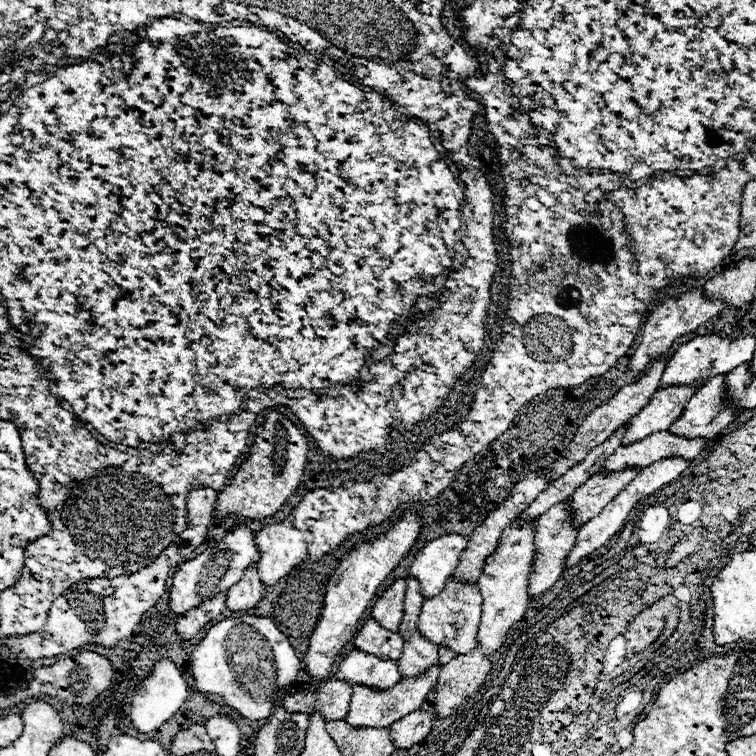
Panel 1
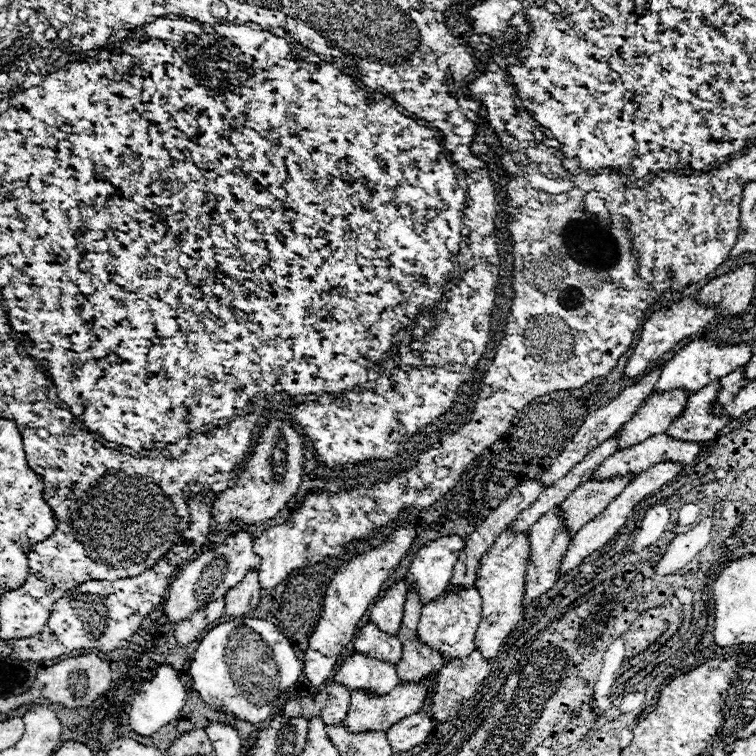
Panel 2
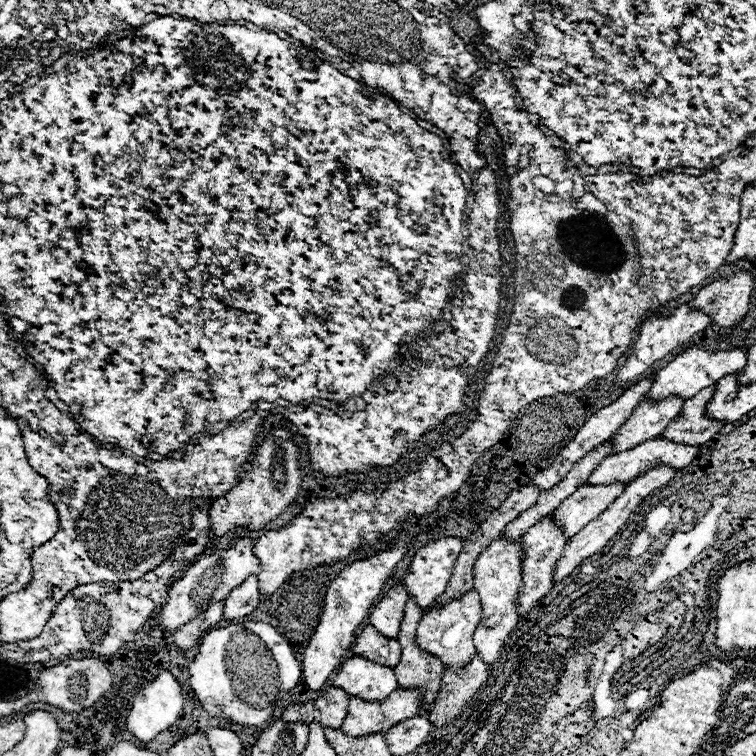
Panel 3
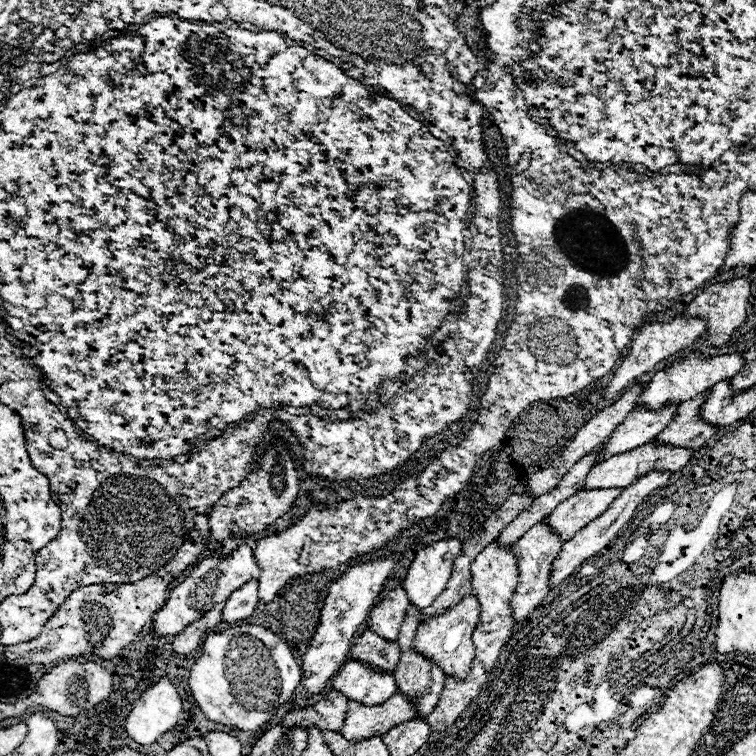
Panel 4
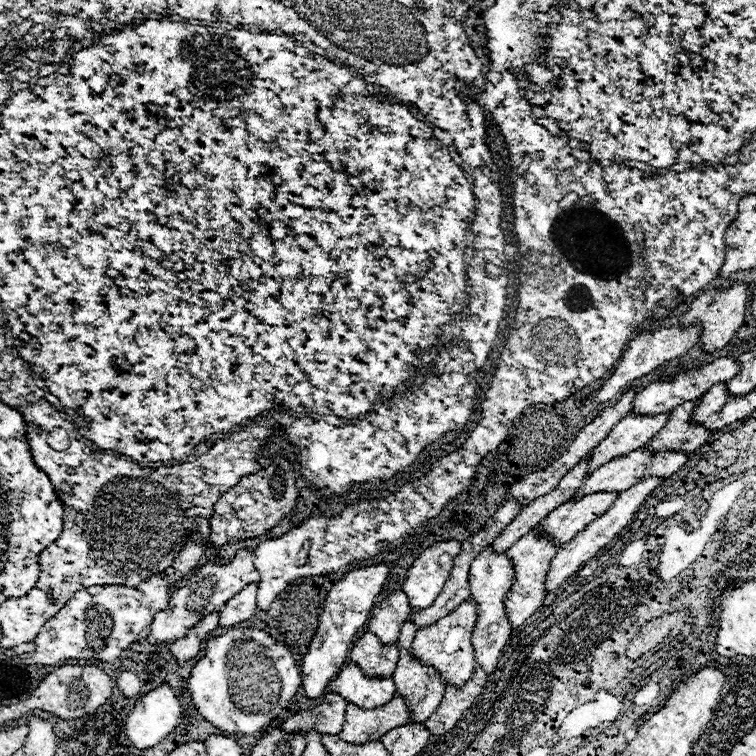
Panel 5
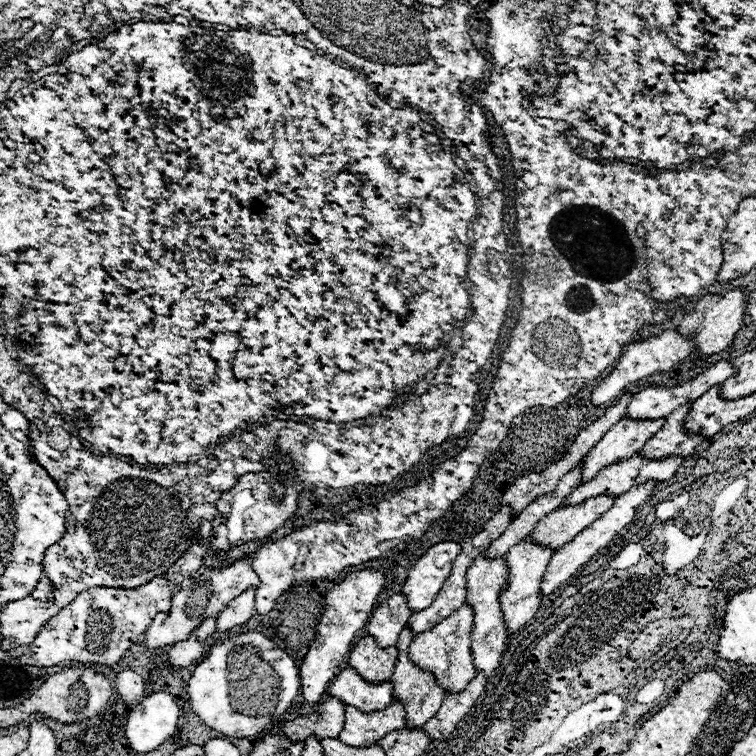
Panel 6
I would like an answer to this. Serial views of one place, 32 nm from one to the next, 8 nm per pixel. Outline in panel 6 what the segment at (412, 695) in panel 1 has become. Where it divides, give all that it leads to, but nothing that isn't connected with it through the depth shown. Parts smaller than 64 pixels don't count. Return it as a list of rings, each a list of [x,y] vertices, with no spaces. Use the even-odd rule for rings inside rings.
[[[394,700],[378,712],[358,712],[354,706],[346,708],[346,722],[340,740],[348,746],[370,746],[384,734],[406,726],[404,704]]]

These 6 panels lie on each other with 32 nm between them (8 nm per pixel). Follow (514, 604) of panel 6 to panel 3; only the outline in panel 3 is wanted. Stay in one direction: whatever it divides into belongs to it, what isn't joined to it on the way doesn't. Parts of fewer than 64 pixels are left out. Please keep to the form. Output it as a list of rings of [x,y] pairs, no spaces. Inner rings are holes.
[[[552,512],[544,516],[538,524],[534,524],[526,534],[524,534],[524,546],[526,546],[526,556],[524,556],[524,574],[522,574],[522,590],[518,596],[518,612],[520,616],[526,616],[526,612],[544,596],[550,592],[554,586],[554,570],[556,562],[560,560],[564,548],[568,544],[568,538],[564,536],[562,528],[554,524]]]

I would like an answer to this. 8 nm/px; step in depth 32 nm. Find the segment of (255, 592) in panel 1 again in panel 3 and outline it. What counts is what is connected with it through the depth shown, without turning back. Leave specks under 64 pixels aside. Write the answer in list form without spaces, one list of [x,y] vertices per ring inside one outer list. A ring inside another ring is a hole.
[[[248,576],[238,588],[230,590],[230,596],[224,600],[224,618],[236,620],[252,614],[260,602],[258,576]]]

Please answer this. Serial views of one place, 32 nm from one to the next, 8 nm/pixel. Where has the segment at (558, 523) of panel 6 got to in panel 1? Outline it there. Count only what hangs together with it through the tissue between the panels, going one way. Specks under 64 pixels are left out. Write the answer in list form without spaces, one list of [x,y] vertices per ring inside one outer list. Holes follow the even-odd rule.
[[[626,468],[622,472],[598,472],[590,476],[590,480],[586,480],[586,484],[576,488],[576,492],[570,496],[574,506],[574,524],[578,526],[598,516],[598,512],[602,512],[602,508],[614,496],[618,496],[618,492],[622,492],[622,488],[626,488],[626,484],[630,484],[638,472],[638,468]]]

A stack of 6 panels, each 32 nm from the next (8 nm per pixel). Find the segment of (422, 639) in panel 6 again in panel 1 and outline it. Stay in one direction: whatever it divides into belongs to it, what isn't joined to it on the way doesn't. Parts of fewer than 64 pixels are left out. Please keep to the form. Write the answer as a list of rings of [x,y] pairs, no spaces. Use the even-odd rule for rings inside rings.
[[[450,576],[450,580],[446,580],[446,588],[442,588],[438,596],[424,600],[420,620],[418,620],[418,630],[436,646],[444,642],[454,652],[466,654],[478,646],[476,634],[478,634],[478,624],[480,624],[480,606],[482,606],[482,596],[480,596],[478,584],[456,582],[454,576]]]

